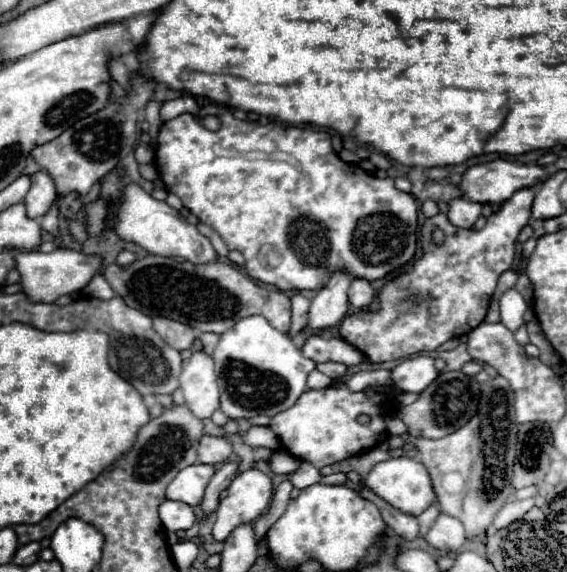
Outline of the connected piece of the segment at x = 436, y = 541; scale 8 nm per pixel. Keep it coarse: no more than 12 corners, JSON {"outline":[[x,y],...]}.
{"outline":[[442,513],[424,539],[442,553],[458,551],[466,535]]}

